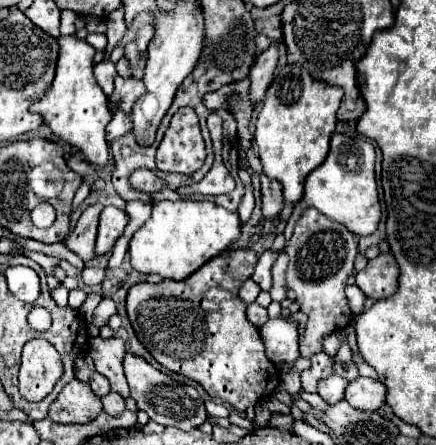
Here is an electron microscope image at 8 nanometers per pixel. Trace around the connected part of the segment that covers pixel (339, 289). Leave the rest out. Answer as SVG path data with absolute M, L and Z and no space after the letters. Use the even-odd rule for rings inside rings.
M308 208L294 226L292 240L286 246L286 254L290 256L286 270L286 286L296 292L296 302L300 304L300 310L308 316L306 332L300 342L300 356L310 358L322 352L324 336L342 330L350 324L350 306L344 288L354 268L358 246L354 234L348 232L346 226L326 218L316 208Z

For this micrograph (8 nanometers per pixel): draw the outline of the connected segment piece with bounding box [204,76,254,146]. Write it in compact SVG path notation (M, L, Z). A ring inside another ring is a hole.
M242 78L240 82L232 82L222 86L220 90L206 94L204 104L208 110L228 110L236 116L238 122L238 142L240 146L248 146L250 142L250 118L254 112L254 106L250 102L250 78Z

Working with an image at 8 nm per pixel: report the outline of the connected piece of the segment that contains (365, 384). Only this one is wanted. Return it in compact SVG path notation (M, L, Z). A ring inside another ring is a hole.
M360 376L346 386L346 400L360 410L380 410L386 402L386 386L380 380Z

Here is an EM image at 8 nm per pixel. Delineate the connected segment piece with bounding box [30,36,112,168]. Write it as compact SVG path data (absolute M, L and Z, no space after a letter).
M60 36L58 44L60 56L52 88L44 94L44 98L30 106L30 112L40 114L44 118L44 124L52 130L56 138L78 148L92 166L102 168L108 164L110 158L106 144L106 126L112 120L112 112L108 108L106 94L92 74L96 50L84 40L76 40L72 36Z

